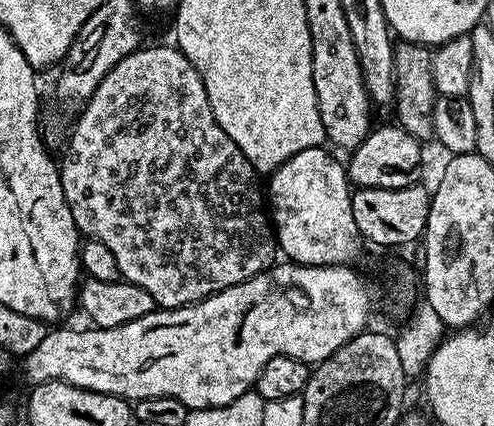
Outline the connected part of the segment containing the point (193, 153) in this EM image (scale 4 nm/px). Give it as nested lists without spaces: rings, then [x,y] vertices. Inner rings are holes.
[[[159,44],[156,48],[139,47],[133,54],[121,58],[121,62],[117,62],[117,66],[113,66],[113,70],[109,70],[109,74],[101,78],[97,90],[93,90],[70,129],[69,139],[62,153],[63,160],[59,164],[59,181],[65,202],[69,202],[69,210],[73,210],[73,222],[84,237],[105,242],[105,247],[113,253],[113,258],[117,258],[120,277],[130,284],[141,286],[141,290],[149,293],[159,308],[185,308],[188,304],[195,304],[229,286],[237,286],[272,267],[277,260],[277,241],[269,208],[265,203],[260,173],[255,171],[249,158],[245,158],[237,142],[233,142],[233,138],[229,138],[229,134],[225,134],[225,130],[221,130],[216,122],[209,106],[209,98],[205,94],[205,82],[201,82],[201,74],[197,74],[193,62],[189,62],[189,58],[185,58],[178,47],[168,44]]]

